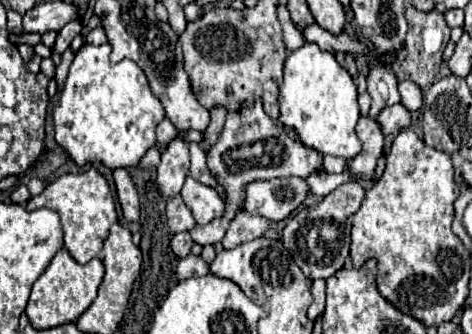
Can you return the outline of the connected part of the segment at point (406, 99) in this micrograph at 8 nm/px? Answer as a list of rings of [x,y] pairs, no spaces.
[[[399,82],[399,94],[401,94],[401,104],[413,112],[413,110],[419,110],[421,104],[423,104],[423,96],[421,96],[421,90],[415,82]]]

